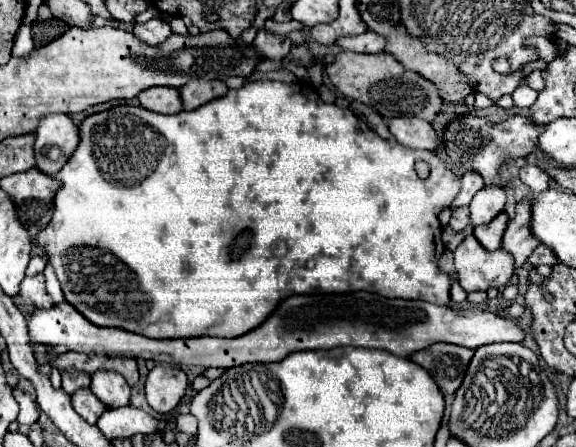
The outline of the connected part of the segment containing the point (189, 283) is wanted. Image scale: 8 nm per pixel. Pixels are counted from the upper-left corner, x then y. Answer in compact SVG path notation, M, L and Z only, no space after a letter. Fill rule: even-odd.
M254 81L240 89L230 89L224 97L214 99L194 111L180 111L176 115L160 115L134 105L116 105L108 111L88 115L78 125L78 135L78 149L54 175L54 179L60 181L60 187L54 195L52 221L38 233L34 245L40 247L52 263L66 301L98 327L116 327L150 339L202 335L240 337L258 327L274 311L278 301L294 293L372 291L386 297L420 299L436 305L446 305L450 301L452 279L438 269L438 259L444 253L438 213L444 207L450 207L452 199L460 191L458 177L436 157L436 153L408 149L396 139L380 139L350 109L322 103L318 93L308 89L304 83L286 85L282 81ZM418 161L426 161L430 165L428 179L420 179L416 175L414 167ZM294 261L298 261L304 269L296 277L288 279L288 271L292 269Z

